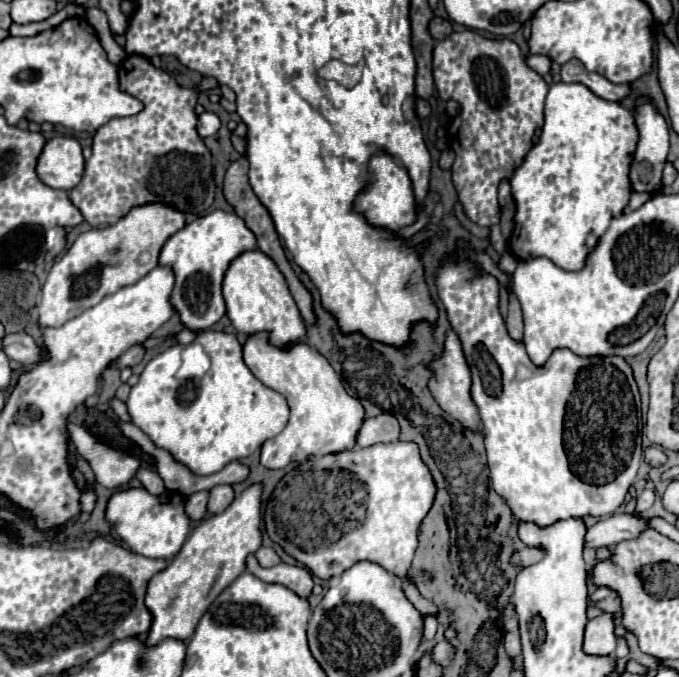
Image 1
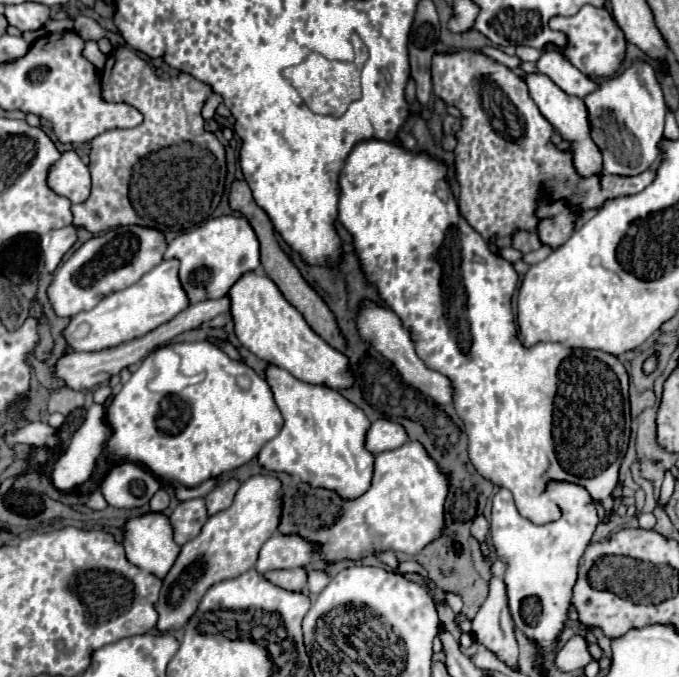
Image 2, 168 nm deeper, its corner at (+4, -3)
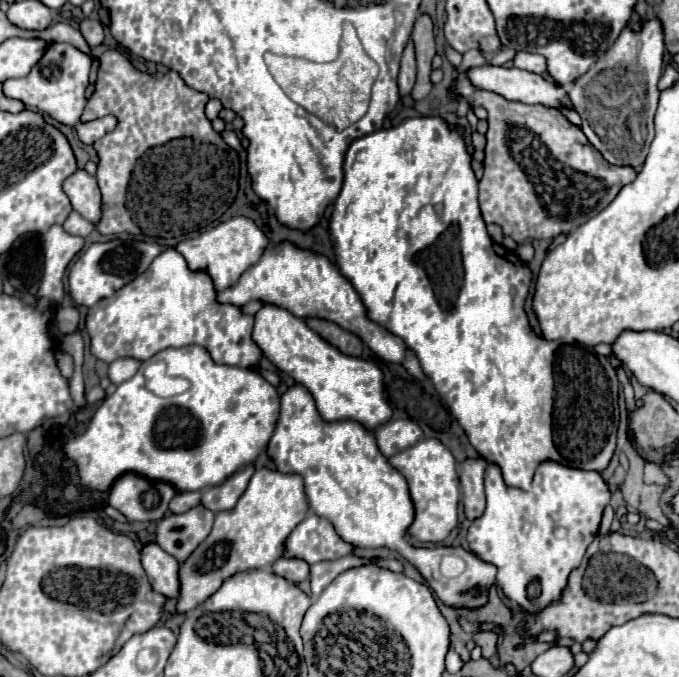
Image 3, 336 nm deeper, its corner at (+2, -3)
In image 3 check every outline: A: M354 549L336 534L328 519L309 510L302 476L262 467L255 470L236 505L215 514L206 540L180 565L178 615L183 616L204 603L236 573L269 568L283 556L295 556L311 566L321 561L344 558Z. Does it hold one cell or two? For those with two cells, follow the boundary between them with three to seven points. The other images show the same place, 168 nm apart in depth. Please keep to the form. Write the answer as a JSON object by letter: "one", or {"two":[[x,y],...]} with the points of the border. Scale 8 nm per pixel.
{"A":{"two":[[309,510],[285,539],[284,555]]}}

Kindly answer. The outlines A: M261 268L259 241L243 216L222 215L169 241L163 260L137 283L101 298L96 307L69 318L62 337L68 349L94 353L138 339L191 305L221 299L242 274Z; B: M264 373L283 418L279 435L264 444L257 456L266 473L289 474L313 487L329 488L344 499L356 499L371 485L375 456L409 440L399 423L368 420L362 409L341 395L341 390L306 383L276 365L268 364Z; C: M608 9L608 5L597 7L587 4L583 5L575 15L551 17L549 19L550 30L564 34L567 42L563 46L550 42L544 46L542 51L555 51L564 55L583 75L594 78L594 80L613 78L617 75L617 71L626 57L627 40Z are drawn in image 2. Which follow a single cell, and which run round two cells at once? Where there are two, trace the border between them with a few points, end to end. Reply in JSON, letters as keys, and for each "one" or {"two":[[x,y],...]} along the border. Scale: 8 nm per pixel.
{"A":{"two":[[163,260],[174,257],[178,261],[178,279],[189,305]]},"B":{"two":[[371,422],[364,435],[364,447],[375,455]]},"C":"one"}

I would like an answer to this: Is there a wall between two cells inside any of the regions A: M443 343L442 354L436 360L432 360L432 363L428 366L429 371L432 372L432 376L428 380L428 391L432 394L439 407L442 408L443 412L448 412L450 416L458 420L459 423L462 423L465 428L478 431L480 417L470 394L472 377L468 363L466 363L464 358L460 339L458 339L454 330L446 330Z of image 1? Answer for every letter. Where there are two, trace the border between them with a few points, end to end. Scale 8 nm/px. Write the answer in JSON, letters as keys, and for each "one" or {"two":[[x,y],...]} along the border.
{"A":"one"}

